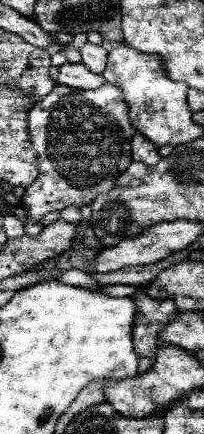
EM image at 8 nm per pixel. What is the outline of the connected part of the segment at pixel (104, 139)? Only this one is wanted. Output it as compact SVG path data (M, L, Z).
M109 82L95 90L55 84L51 94L29 110L27 122L29 138L37 150L39 176L25 188L21 202L33 222L65 206L89 206L97 194L109 192L119 174L131 164L131 138L135 128L129 122L121 90Z

